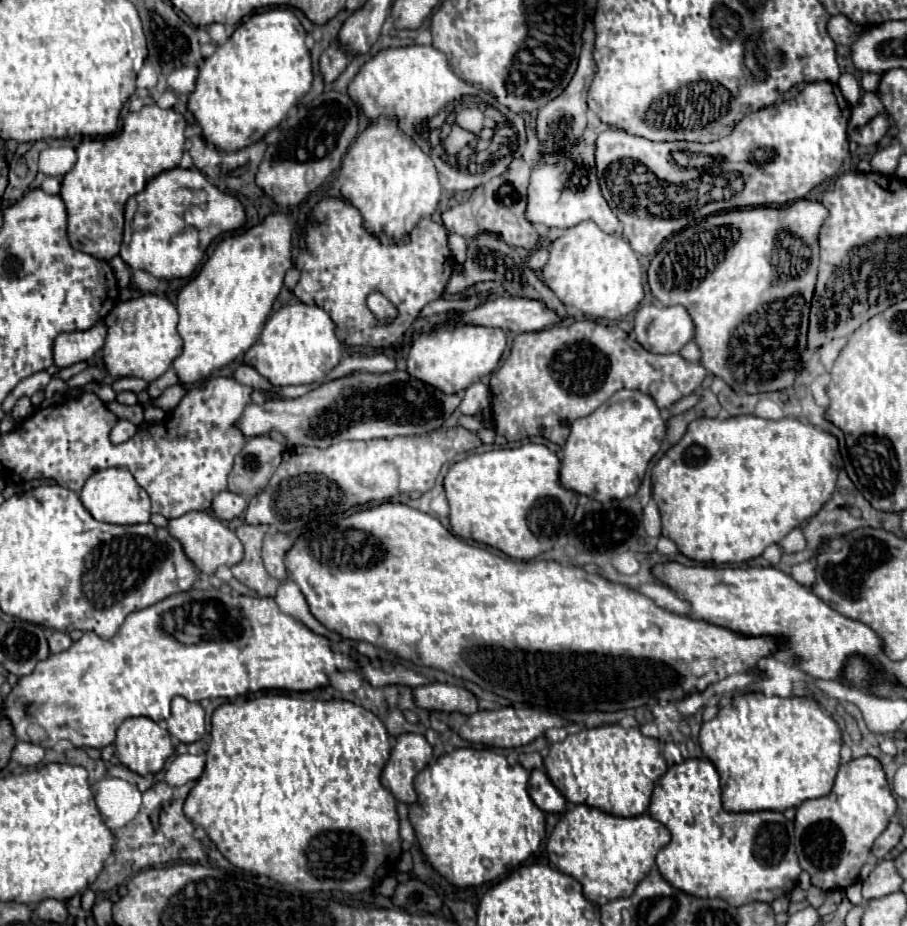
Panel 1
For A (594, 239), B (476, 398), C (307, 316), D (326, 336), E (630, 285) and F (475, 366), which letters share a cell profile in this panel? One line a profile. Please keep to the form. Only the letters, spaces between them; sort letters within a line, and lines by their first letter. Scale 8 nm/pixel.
A E
B
C D
F

